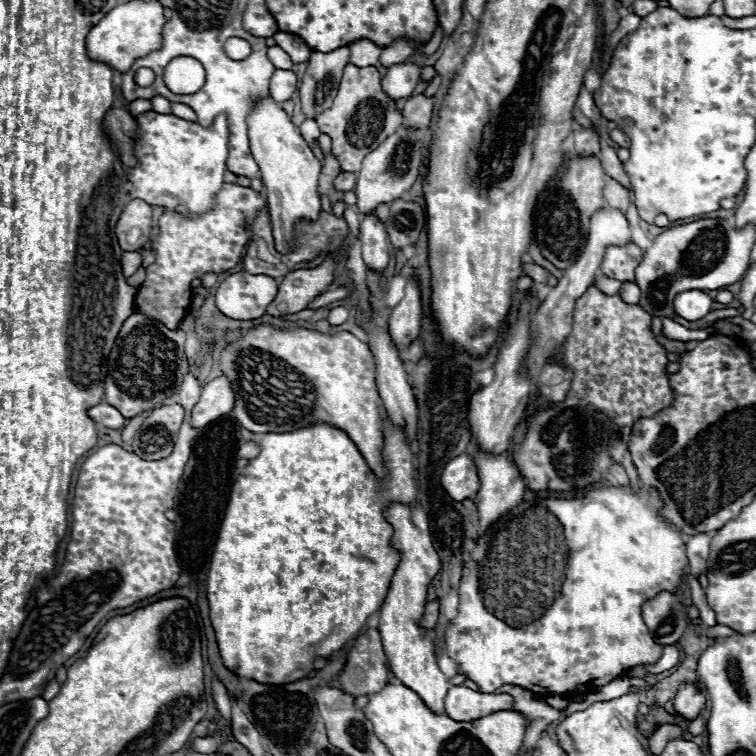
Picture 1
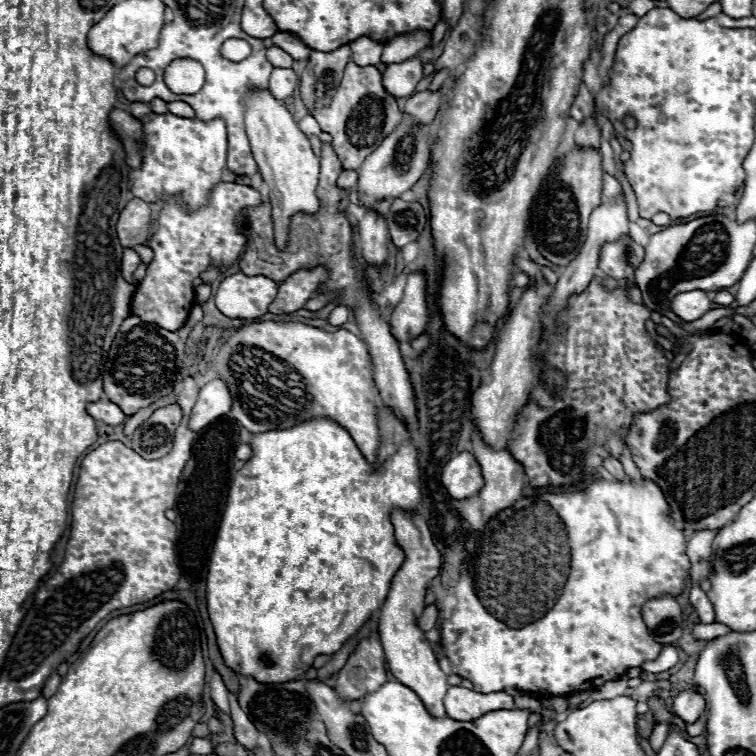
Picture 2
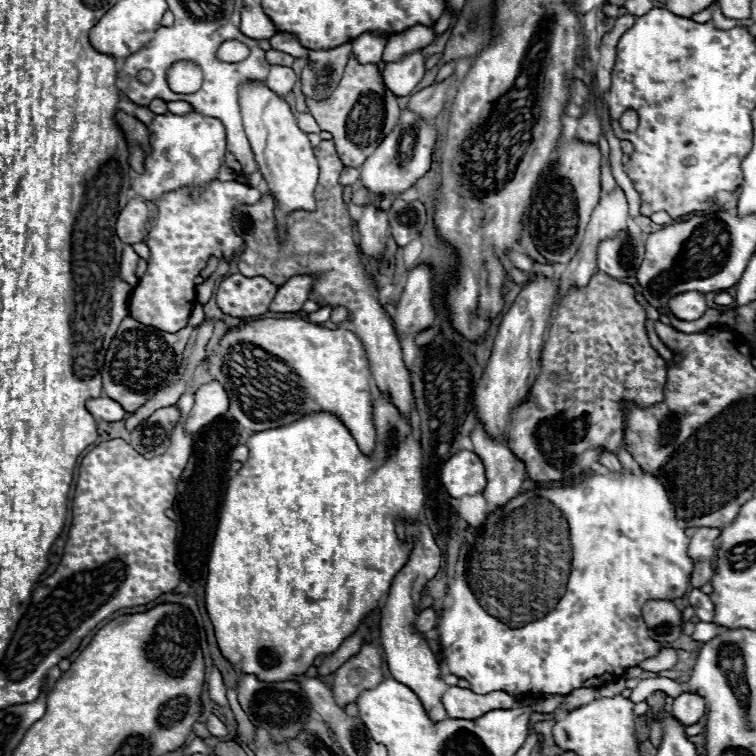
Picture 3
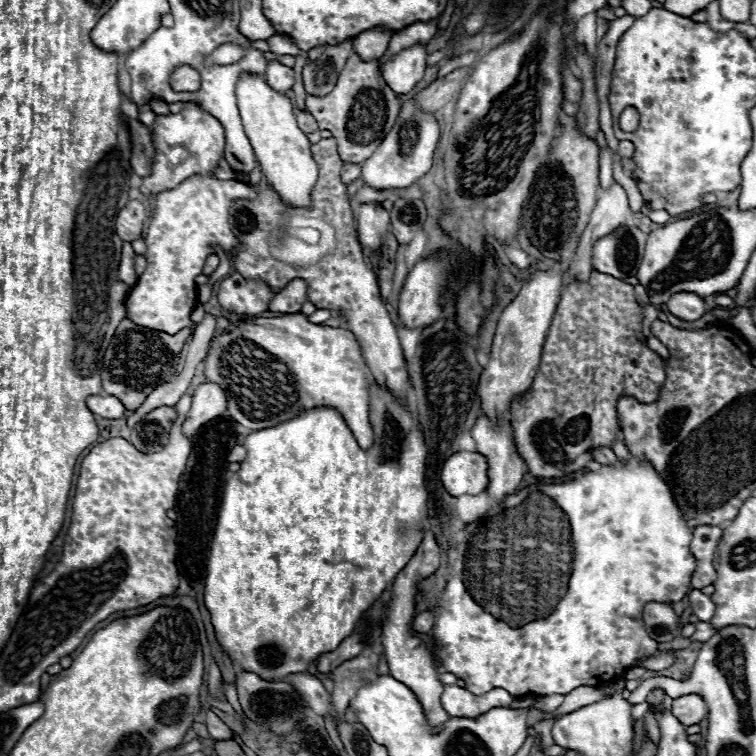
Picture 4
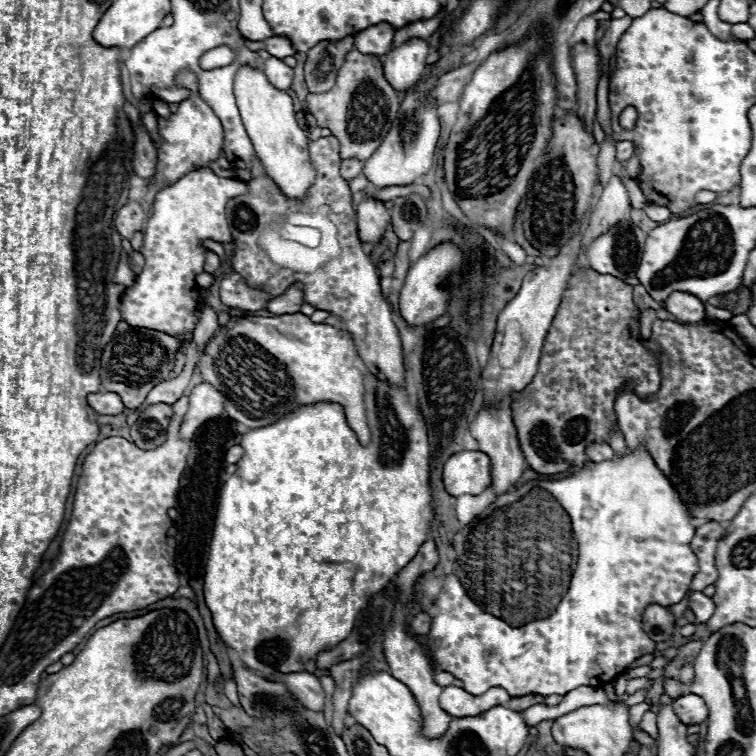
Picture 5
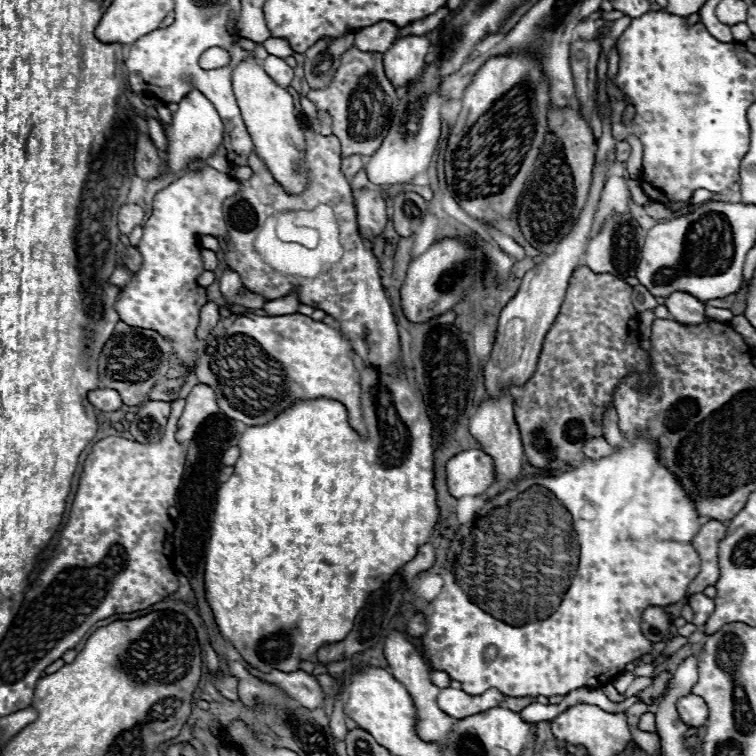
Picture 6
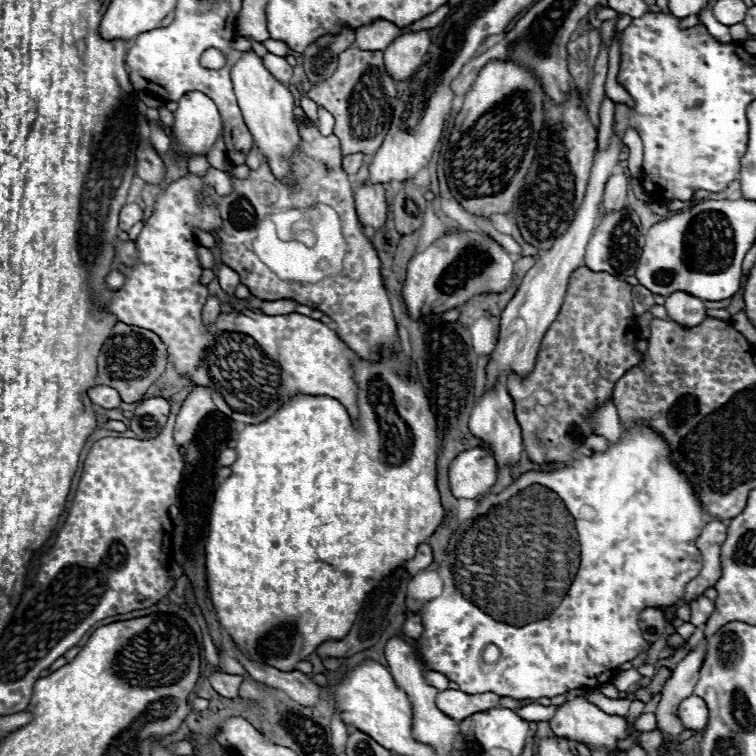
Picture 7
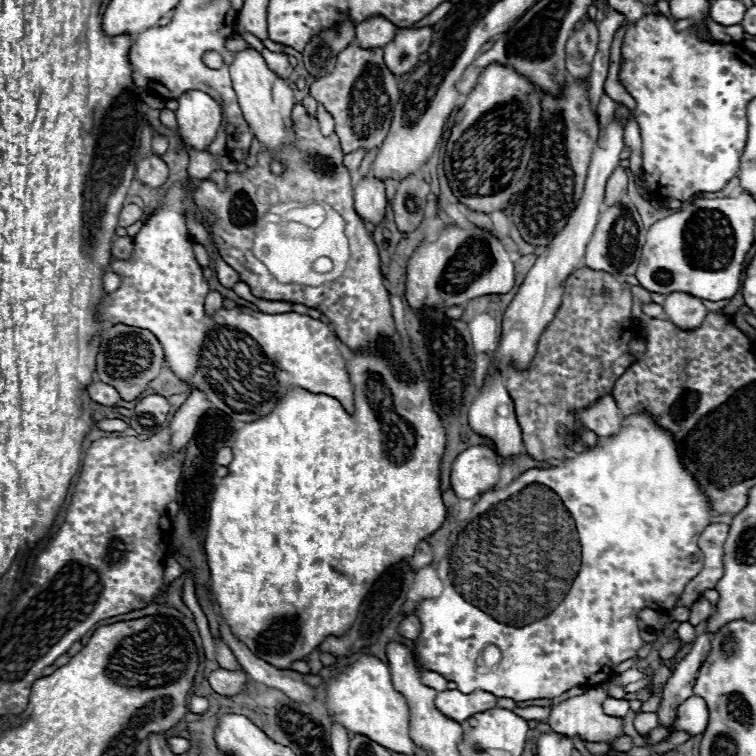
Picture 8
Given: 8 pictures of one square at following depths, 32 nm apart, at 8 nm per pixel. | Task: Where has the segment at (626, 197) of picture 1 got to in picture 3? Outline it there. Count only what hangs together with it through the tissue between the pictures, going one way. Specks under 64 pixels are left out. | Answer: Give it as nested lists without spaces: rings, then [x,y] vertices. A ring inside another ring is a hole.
[[[602,164],[602,192],[608,194],[608,192],[614,192],[616,188],[618,188],[618,184],[616,184],[616,180],[614,180],[614,176],[612,176],[612,172],[610,172],[610,168]]]

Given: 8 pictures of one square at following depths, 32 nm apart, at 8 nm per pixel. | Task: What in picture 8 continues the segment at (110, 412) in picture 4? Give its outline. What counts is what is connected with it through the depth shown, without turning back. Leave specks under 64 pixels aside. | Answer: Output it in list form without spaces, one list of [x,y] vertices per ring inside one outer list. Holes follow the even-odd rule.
[[[92,382],[88,386],[88,394],[90,394],[90,398],[94,402],[98,402],[102,406],[110,406],[110,408],[118,406],[118,400],[120,400],[120,394],[112,386],[108,386],[104,382]]]

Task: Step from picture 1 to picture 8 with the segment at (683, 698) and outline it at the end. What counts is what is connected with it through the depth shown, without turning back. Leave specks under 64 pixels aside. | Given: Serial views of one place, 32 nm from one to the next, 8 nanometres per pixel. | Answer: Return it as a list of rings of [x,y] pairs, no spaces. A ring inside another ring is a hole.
[[[690,696],[688,700],[684,700],[684,704],[678,706],[676,716],[678,716],[678,728],[682,732],[690,732],[692,736],[702,734],[708,724],[708,708],[704,700],[700,700],[698,696]]]

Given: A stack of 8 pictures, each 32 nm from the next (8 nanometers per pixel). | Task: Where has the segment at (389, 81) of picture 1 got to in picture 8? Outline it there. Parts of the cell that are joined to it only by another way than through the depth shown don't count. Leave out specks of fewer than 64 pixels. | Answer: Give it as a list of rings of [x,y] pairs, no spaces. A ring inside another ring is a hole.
[[[400,28],[394,40],[384,48],[384,62],[388,70],[400,78],[414,72],[420,56],[430,48],[432,28]]]

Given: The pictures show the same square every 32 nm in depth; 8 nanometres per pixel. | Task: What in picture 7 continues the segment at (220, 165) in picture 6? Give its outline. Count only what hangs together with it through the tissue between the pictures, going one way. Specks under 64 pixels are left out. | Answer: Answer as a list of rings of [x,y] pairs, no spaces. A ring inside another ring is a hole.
[[[220,140],[214,148],[212,148],[212,152],[208,154],[208,162],[216,168],[216,170],[224,170],[224,172],[230,172],[228,168],[226,168],[226,164],[224,164],[224,160],[226,160],[226,152],[224,152],[224,142]]]

